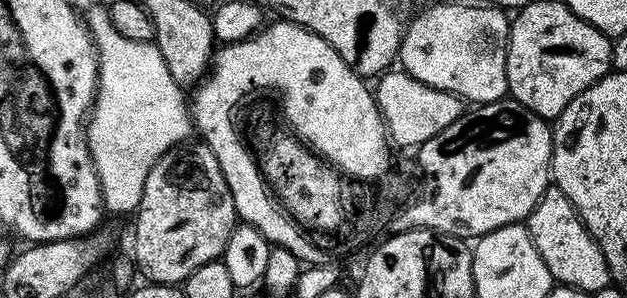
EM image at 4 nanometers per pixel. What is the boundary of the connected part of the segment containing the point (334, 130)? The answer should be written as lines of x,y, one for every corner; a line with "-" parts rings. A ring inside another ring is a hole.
273,20
273,23
252,34
250,38
244,38
241,42
230,42
222,45
214,53
211,69
205,75
203,81
196,87
195,93
191,98
191,117
196,133
200,141
215,152
215,160
219,160
219,168
223,172
223,180
227,180
227,188
231,188
231,196
235,200
237,217
244,225
255,228
265,237
274,247
286,250
294,254
306,267
324,266
323,255
305,239
298,238
291,229
291,223
279,212
270,206
269,201
263,197
261,182
257,182
257,174
253,174
253,166
249,158
246,157
241,146
237,146
237,138
233,138
233,130
229,127
229,106
237,102
237,98
245,90
255,84
267,84
269,86
281,86
285,90
286,106
289,106
289,117
301,127
300,134
309,134
325,154
330,158
336,158
341,162
341,166
349,166
357,174
377,174
380,168
391,157
389,151
390,143
387,141
387,131
385,120
381,116
381,110
377,107
377,99
374,91
367,87
366,79
359,77
335,48
327,44
315,32
303,28
294,22
284,20

